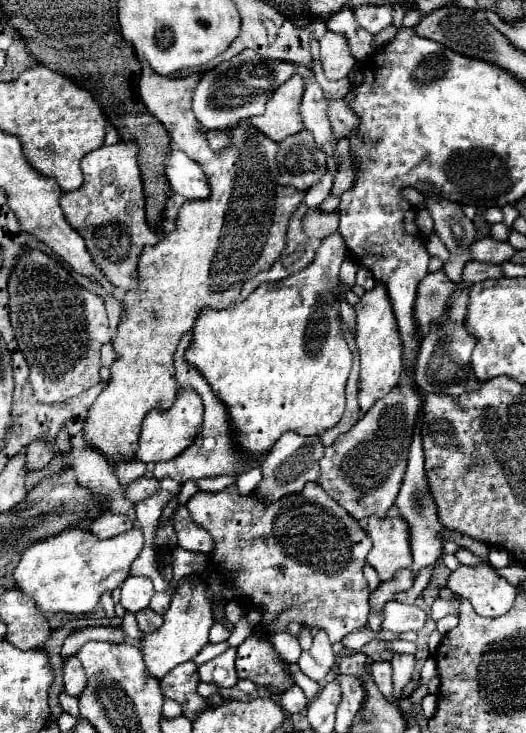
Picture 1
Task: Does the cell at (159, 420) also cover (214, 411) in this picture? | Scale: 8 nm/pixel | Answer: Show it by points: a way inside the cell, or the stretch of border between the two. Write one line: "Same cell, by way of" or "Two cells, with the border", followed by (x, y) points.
Two cells, with the border (192, 443), (195, 441), (195, 437), (198, 437), (201, 425), (203, 425), (203, 413), (205, 413), (203, 411), (203, 402), (195, 391), (179, 389)

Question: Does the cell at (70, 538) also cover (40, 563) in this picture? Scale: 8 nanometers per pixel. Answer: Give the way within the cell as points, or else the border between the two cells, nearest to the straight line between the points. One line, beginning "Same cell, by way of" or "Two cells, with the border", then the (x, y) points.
Same cell, by way of (54, 554)

